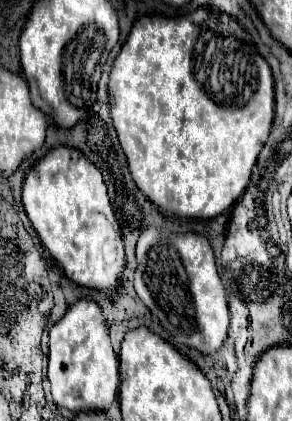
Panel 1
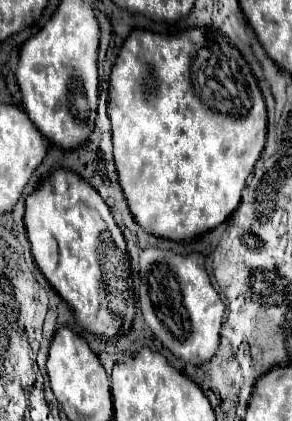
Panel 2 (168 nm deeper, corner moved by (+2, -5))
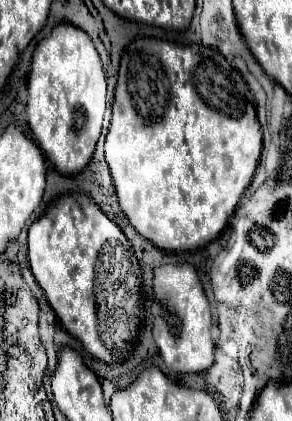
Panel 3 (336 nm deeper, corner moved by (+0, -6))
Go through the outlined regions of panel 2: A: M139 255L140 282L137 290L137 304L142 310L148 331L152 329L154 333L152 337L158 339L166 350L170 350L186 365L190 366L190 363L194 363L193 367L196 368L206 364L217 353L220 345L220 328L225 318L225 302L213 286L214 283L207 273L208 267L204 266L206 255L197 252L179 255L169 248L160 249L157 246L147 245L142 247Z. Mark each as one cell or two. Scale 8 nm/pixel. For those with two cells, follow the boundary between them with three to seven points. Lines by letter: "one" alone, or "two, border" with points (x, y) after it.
A: one

